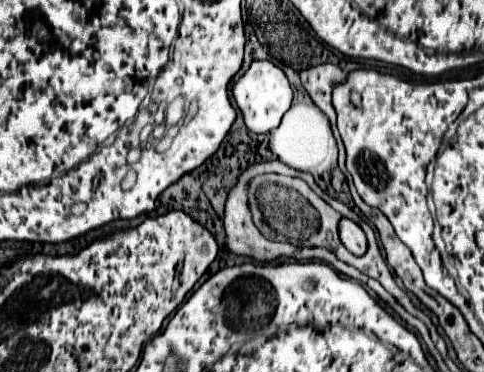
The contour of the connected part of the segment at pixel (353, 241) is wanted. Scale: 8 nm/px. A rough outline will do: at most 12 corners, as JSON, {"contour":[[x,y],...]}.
{"contour":[[346,217],[340,221],[340,239],[356,257],[368,249],[364,231]]}

